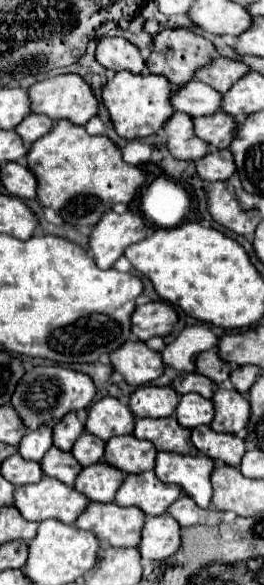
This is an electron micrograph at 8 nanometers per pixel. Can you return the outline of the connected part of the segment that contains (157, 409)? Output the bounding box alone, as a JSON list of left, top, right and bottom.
[129,387,179,417]

